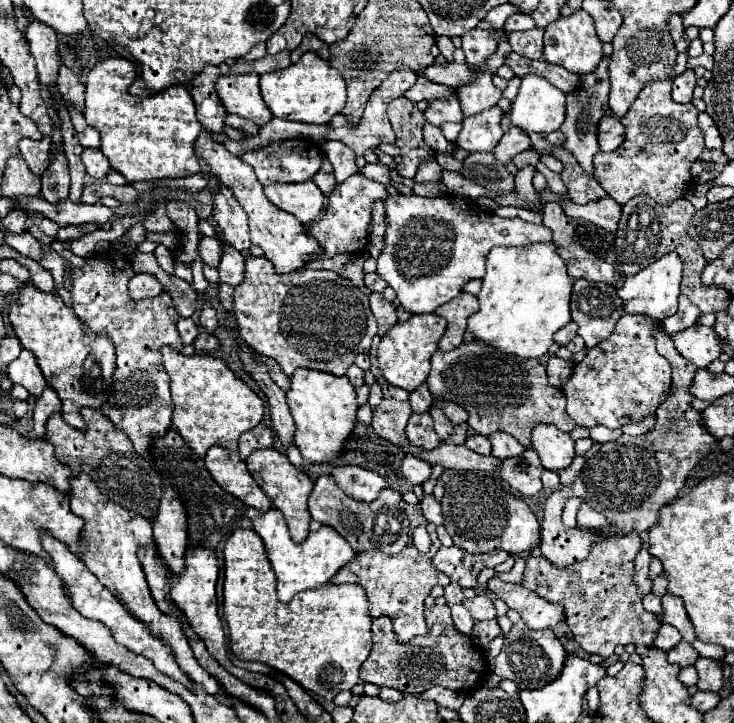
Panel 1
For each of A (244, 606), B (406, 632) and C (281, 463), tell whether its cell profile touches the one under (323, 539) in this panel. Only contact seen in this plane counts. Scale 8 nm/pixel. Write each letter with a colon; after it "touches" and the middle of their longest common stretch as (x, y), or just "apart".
A: touches (274, 572)
B: touches (343, 566)
C: touches (287, 526)

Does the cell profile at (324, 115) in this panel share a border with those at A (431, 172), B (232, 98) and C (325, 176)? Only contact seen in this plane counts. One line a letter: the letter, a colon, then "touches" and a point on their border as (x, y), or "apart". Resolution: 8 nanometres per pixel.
A: apart
B: touches (262, 97)
C: apart

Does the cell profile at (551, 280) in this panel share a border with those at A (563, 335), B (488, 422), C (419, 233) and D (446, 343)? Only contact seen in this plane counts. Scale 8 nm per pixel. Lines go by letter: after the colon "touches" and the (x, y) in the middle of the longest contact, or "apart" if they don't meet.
A: touches (558, 330)
B: touches (503, 350)
C: touches (509, 245)
D: touches (474, 313)

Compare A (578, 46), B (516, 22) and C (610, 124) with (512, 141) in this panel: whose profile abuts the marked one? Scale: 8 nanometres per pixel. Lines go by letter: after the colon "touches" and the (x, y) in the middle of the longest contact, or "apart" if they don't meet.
A: apart
B: apart
C: apart

